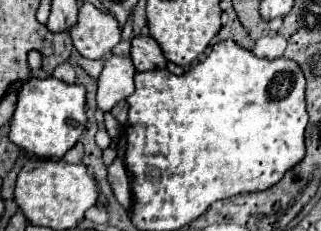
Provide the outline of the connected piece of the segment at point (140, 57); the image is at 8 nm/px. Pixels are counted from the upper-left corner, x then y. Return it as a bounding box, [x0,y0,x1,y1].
[130,36,166,72]

